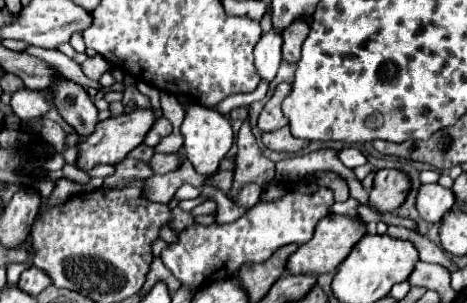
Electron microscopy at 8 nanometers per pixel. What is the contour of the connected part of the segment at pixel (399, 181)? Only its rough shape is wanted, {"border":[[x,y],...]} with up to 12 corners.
{"border":[[376,171],[368,193],[380,213],[396,211],[410,189],[406,173]]}

